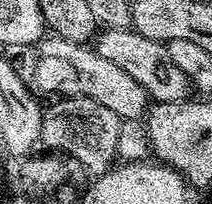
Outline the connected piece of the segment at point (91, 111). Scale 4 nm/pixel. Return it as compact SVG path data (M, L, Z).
M61 97L53 101L45 113L48 119L47 125L44 125L44 135L48 142L53 146L64 146L64 149L72 150L73 154L80 154L84 162L94 169L96 176L112 169L117 161L116 153L120 150L122 119L110 112L110 108L98 104L98 100Z

